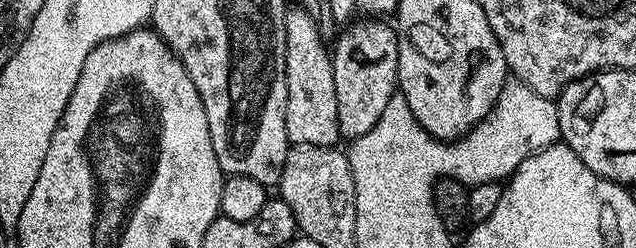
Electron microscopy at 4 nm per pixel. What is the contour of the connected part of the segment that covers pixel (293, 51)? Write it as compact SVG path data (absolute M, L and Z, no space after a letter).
M293 19L285 24L286 55L285 73L289 98L286 101L285 134L292 145L313 145L322 149L333 148L341 140L340 124L336 118L336 92L334 91L334 75L329 52L320 45L320 33L317 22L307 24L305 20Z

